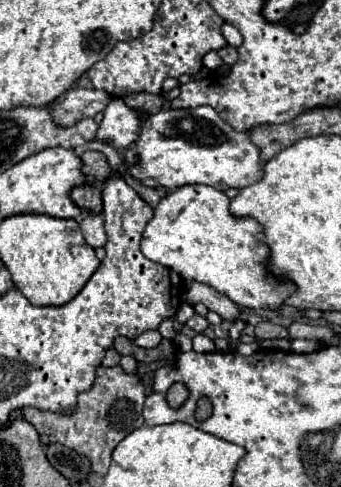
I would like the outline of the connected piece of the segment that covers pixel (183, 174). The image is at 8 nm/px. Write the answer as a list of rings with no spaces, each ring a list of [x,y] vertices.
[[[199,106],[193,110],[161,110],[147,118],[141,126],[139,140],[129,148],[121,150],[121,158],[129,166],[129,174],[135,176],[141,184],[151,188],[175,190],[185,184],[207,184],[217,190],[227,188],[245,188],[255,184],[263,176],[263,160],[259,148],[249,140],[247,132],[235,132],[211,106]]]

